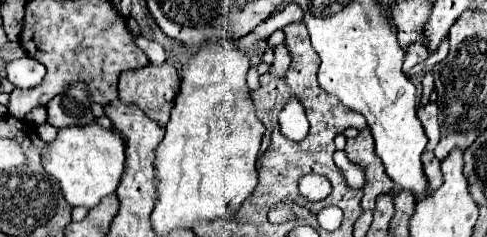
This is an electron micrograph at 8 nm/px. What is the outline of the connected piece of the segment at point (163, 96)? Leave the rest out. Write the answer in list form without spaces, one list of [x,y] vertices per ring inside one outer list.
[[[172,63],[152,65],[122,71],[120,75],[120,99],[142,107],[150,119],[166,125],[174,107],[174,97],[180,91],[180,77]]]

